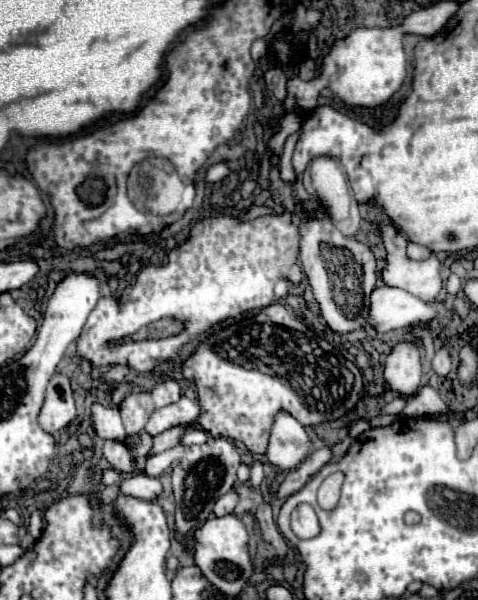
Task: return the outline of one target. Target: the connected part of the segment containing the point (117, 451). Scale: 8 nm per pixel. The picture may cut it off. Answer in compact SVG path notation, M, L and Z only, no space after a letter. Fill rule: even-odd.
M108 440L108 442L104 442L104 448L102 450L104 450L104 456L106 456L106 460L110 462L112 468L116 468L120 472L126 472L126 474L134 472L132 454L128 452L128 448L124 448L124 444Z

